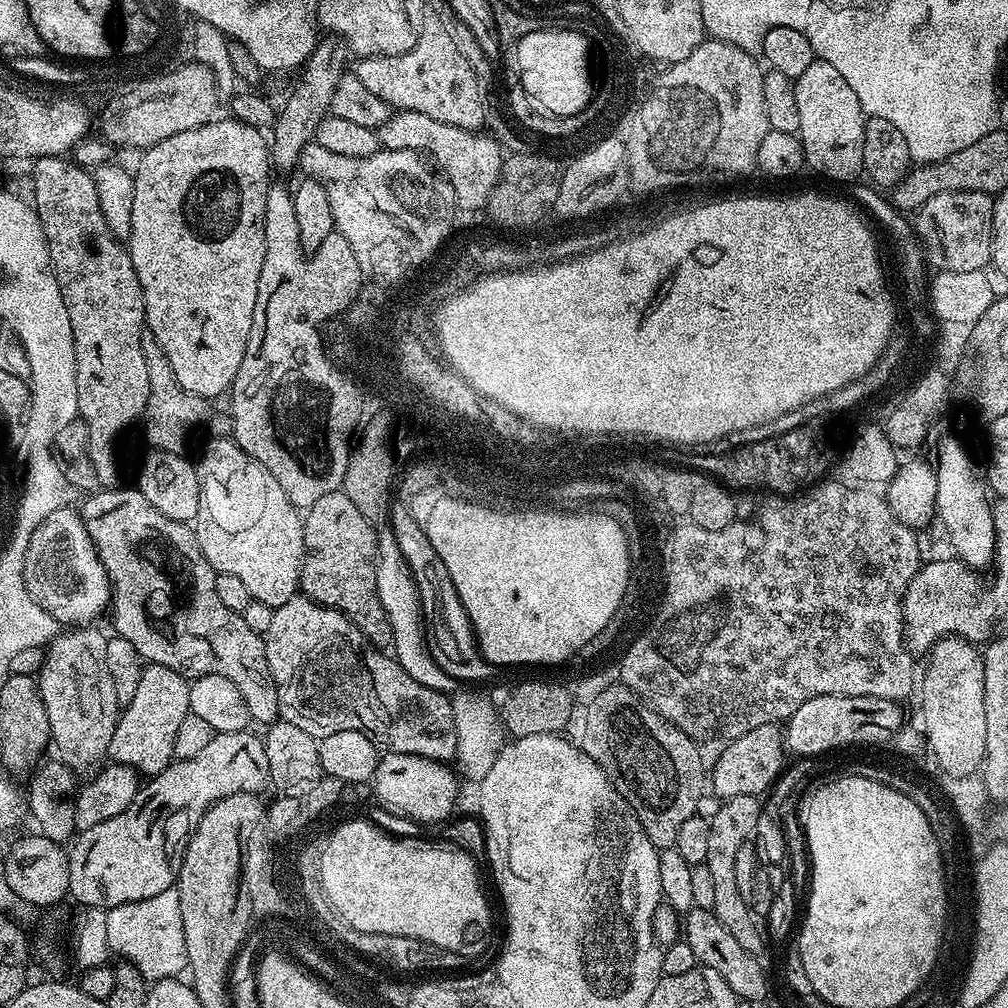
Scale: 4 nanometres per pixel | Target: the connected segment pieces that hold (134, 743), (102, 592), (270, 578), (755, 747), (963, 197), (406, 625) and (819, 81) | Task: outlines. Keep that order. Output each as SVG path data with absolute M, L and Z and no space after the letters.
M145 663L138 678L138 688L128 704L123 705L122 711L114 726L114 738L110 738L108 756L115 763L125 764L134 769L144 778L157 776L174 759L174 738L178 735L178 726L182 718L188 716L190 706L189 677L178 674L166 666Z
M68 506L58 509L34 531L33 537L30 538L29 549L26 550L25 586L38 606L64 626L88 626L96 622L94 620L103 612L105 615L109 611L112 585L108 583L106 570L98 558L96 547L92 545L92 539L83 520L80 519L79 511Z
M220 434L204 448L196 464L200 475L200 501L194 521L196 541L202 554L217 573L235 574L242 578L252 599L271 608L290 602L300 587L300 571L304 565L304 522L301 513L292 505L286 490L278 486L274 474L241 450L235 439Z
M780 724L754 726L750 734L744 734L737 741L725 743L719 750L720 757L717 758L716 765L713 768L711 765L710 768L710 788L724 800L735 796L763 797L786 767L784 734Z
M939 192L919 208L914 216L914 231L929 269L979 272L991 265L993 203L987 192Z
M379 529L376 538L376 581L378 582L378 598L386 610L386 618L392 631L392 648L396 661L402 666L410 678L426 686L427 689L439 692L455 693L458 682L446 674L428 653L424 639L424 622L420 614L420 590L414 569L406 562L402 550L398 550L398 542L392 529Z
M814 59L804 73L794 81L794 99L798 102L798 135L804 151L804 162L828 180L852 180L864 171L862 142L865 115L858 102L858 94L850 90L846 78L835 66L822 59Z

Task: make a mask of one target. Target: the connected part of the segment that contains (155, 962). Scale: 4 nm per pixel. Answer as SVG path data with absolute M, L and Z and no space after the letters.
M175 887L141 902L124 903L107 909L106 936L109 949L132 963L147 981L173 979L187 969L181 906Z

